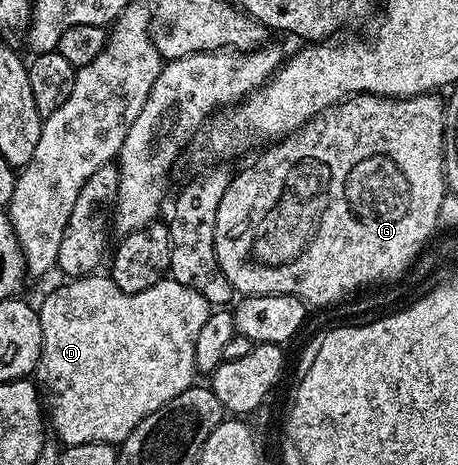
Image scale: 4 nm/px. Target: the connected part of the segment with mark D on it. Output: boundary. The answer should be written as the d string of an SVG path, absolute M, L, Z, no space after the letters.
M101 275L61 282L65 284L47 293L45 301L39 304L43 346L35 383L48 427L65 446L91 442L120 446L147 414L155 414L171 398L194 387L193 376L198 375L197 339L211 311L207 298L172 278L136 294L127 294L115 286L112 275Z

